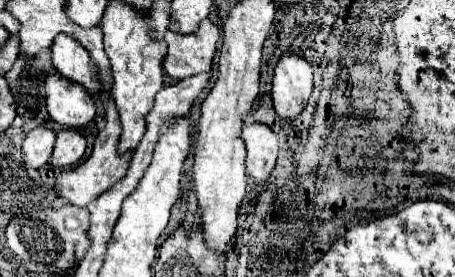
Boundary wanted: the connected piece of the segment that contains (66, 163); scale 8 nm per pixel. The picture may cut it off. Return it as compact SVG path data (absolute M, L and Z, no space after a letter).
M64 129L56 134L50 164L58 169L76 165L86 153L86 139L76 129Z

